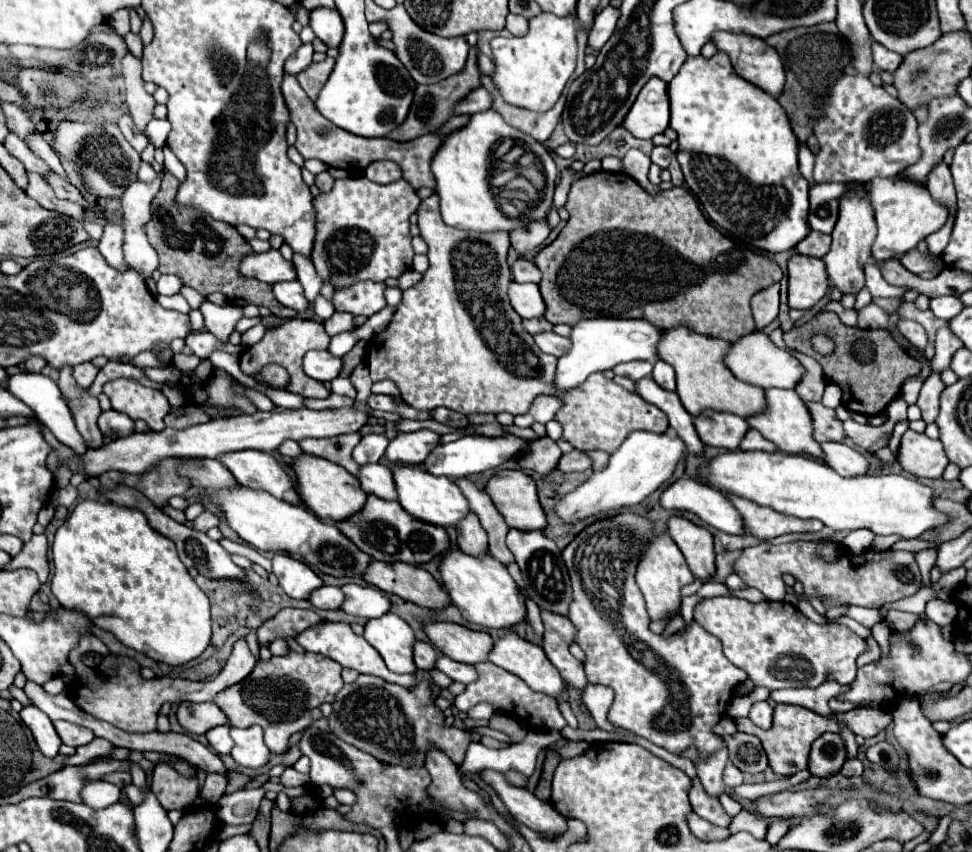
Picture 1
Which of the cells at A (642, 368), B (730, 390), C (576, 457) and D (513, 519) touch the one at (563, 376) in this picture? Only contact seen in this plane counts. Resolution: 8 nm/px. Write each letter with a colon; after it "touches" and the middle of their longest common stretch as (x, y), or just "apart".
A: touches (632, 360)
B: touches (659, 342)
C: apart
D: apart

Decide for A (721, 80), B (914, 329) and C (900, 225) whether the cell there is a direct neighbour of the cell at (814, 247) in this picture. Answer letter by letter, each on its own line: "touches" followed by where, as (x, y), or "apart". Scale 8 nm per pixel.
A: touches (802, 238)
B: apart
C: apart

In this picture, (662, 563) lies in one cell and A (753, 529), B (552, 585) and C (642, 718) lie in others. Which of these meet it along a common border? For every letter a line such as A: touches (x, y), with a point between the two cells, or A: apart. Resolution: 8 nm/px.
A: apart
B: apart
C: touches (636, 579)

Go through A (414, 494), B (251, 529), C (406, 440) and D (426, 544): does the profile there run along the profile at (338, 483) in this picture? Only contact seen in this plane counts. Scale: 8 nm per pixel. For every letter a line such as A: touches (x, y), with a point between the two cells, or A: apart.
A: apart
B: touches (312, 512)
C: apart
D: touches (357, 513)

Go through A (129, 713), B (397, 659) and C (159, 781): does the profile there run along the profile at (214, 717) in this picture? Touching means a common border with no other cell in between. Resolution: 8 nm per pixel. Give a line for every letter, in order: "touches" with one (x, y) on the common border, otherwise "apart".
A: touches (195, 702)
B: apart
C: apart

